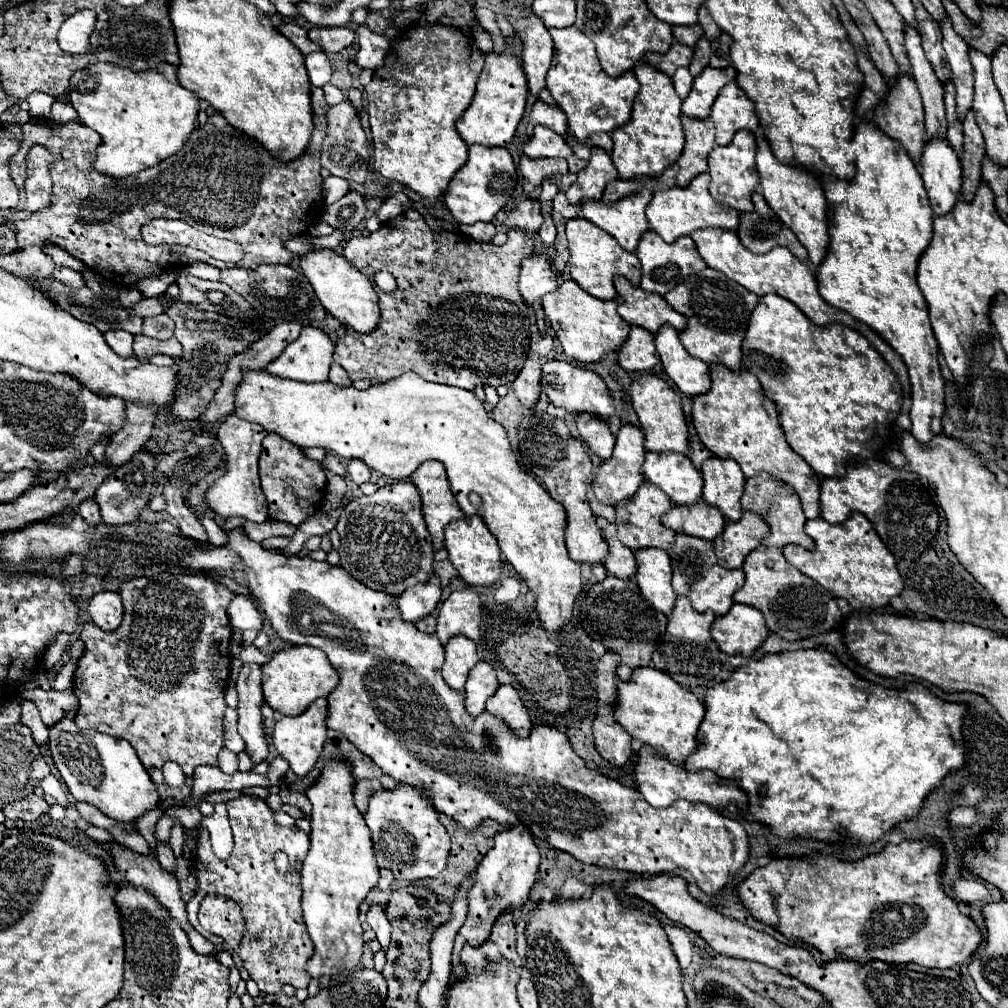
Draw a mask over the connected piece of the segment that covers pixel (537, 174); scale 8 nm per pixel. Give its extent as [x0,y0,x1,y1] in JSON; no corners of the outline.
[520,154,568,194]

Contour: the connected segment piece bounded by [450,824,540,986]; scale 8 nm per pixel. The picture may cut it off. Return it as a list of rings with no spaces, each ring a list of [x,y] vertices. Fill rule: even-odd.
[[[522,824],[510,828],[510,832],[498,832],[494,836],[494,842],[496,842],[494,848],[488,850],[488,854],[478,864],[474,884],[468,892],[466,922],[462,924],[462,928],[458,930],[458,936],[454,938],[454,972],[450,976],[450,986],[454,986],[454,980],[460,980],[462,976],[466,976],[466,968],[462,968],[462,964],[460,964],[462,946],[466,946],[466,944],[482,946],[484,940],[490,936],[496,918],[504,912],[520,910],[526,904],[530,890],[536,882],[540,852],[534,844],[532,834]]]

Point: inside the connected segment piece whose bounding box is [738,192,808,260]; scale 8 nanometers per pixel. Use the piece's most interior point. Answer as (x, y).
(761, 230)

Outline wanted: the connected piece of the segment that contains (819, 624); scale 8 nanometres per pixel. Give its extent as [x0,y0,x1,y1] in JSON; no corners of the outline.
[734,548,838,640]

